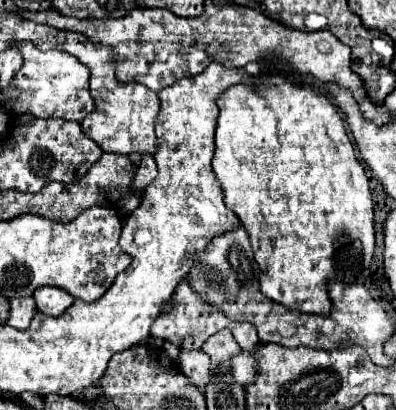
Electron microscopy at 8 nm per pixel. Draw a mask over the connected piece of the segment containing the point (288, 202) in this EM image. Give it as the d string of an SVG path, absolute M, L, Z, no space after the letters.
M271 68L263 76L255 76L255 82L235 84L235 86L227 88L217 98L217 106L219 106L219 120L217 120L217 132L215 132L217 148L215 148L215 158L213 158L213 172L215 172L217 180L221 182L221 188L225 190L225 204L237 214L237 218L241 220L241 224L245 226L245 230L251 238L251 246L255 250L255 260L261 268L261 276L259 276L261 292L269 300L279 302L287 308L295 308L305 314L307 312L309 314L327 314L331 310L331 300L327 296L329 276L335 276L335 280L341 280L341 282L353 282L357 278L359 266L367 266L371 262L373 250L375 250L373 200L371 200L371 192L369 192L369 180L365 176L363 166L355 158L355 150L353 150L353 144L347 136L347 130L345 130L343 120L339 116L339 110L317 88L313 88L309 84L299 84L297 80L291 80L291 78L285 78L275 68Z

